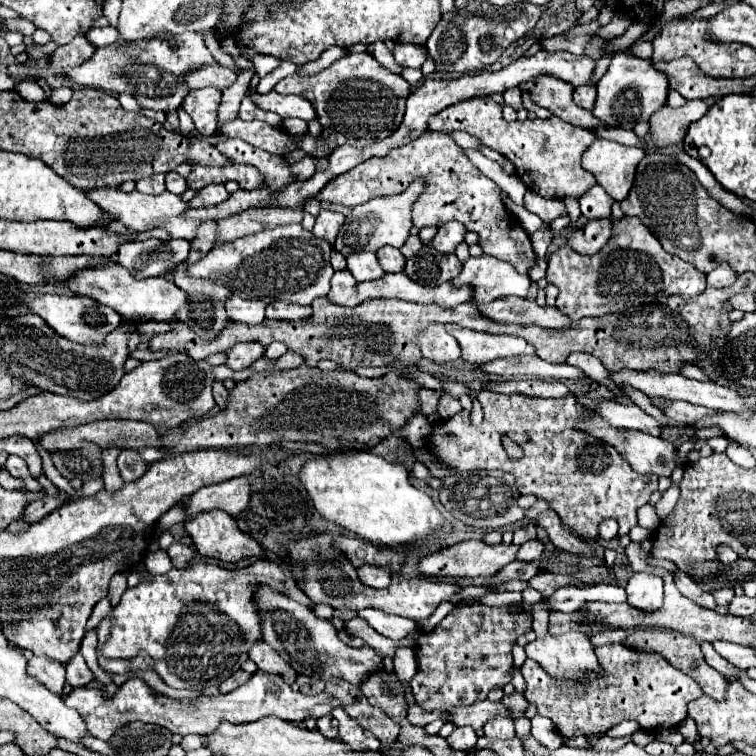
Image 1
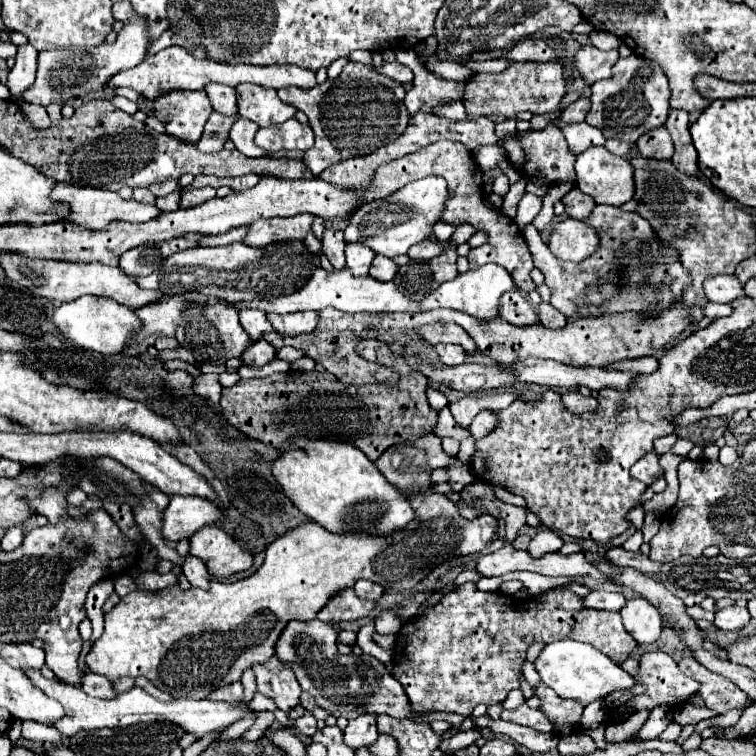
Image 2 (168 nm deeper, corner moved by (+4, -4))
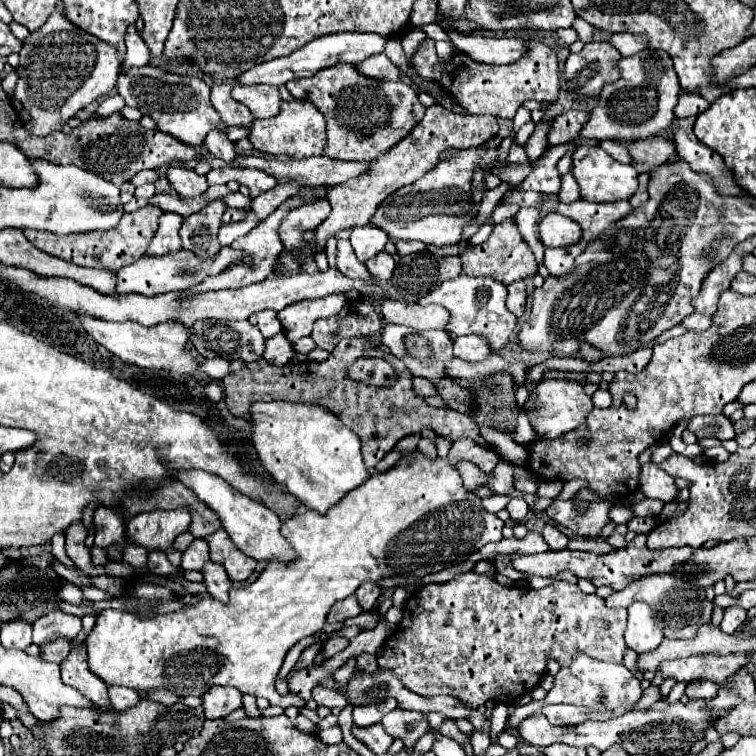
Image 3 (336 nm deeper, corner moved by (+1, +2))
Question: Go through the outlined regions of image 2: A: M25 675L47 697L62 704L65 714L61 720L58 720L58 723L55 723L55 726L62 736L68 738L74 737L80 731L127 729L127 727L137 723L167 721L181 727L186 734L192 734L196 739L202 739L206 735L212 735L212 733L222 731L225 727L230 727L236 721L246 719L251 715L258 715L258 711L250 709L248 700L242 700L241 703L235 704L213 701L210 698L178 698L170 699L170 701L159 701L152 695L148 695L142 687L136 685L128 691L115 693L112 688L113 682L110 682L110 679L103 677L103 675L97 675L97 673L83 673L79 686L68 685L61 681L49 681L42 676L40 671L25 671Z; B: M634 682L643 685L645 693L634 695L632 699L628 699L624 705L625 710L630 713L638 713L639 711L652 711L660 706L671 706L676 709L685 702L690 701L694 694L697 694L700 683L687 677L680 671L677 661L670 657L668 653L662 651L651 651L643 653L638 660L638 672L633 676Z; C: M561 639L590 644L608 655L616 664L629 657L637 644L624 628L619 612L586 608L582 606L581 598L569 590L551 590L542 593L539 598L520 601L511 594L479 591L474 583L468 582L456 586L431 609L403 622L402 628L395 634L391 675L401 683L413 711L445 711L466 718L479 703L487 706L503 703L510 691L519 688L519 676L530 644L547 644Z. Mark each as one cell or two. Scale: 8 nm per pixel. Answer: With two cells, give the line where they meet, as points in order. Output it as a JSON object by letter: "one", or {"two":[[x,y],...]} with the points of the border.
{"A":{"two":[[79,685],[91,696],[108,698],[115,694]]},"B":"one","C":"one"}

